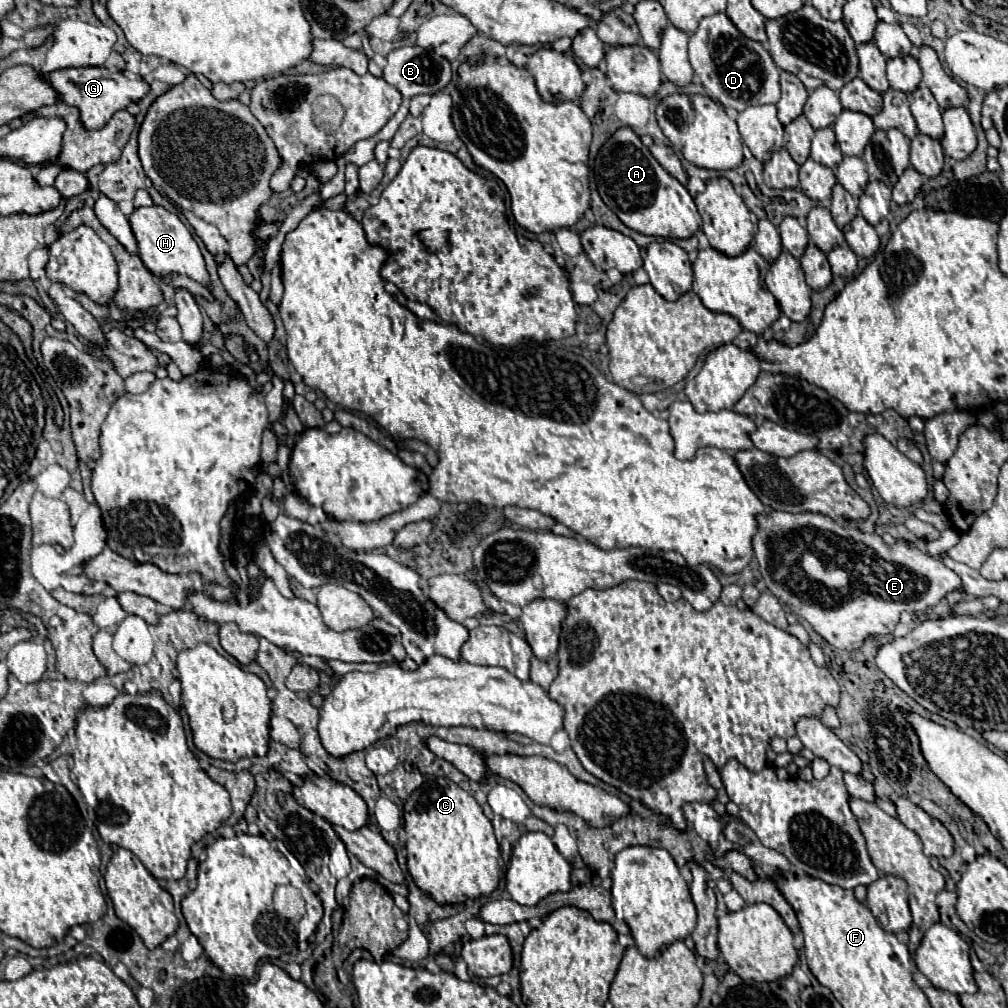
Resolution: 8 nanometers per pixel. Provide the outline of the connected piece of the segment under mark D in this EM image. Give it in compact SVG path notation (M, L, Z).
M716 13L700 21L698 29L690 35L688 53L690 65L700 77L704 89L714 101L720 101L720 105L744 111L752 105L778 103L780 69L772 61L770 53L758 41L744 37L736 29L736 25L726 17L726 13Z

